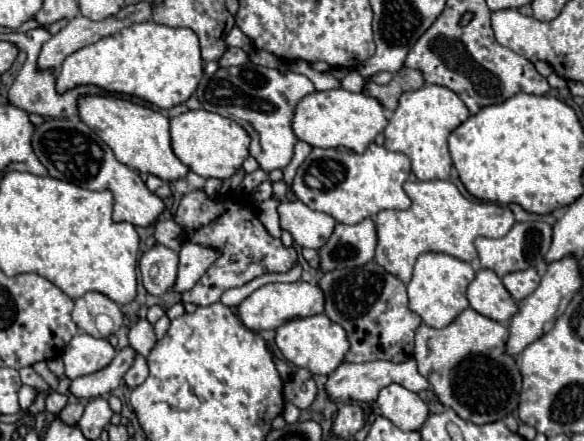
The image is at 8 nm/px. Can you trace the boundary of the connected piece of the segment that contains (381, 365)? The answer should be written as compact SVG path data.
M408 359L404 363L390 363L390 361L368 361L368 363L348 363L344 361L332 375L328 375L328 381L324 385L328 399L336 403L348 403L348 401L360 401L360 403L372 403L378 399L378 393L392 385L398 383L414 393L428 389L428 381L418 373L416 361Z

